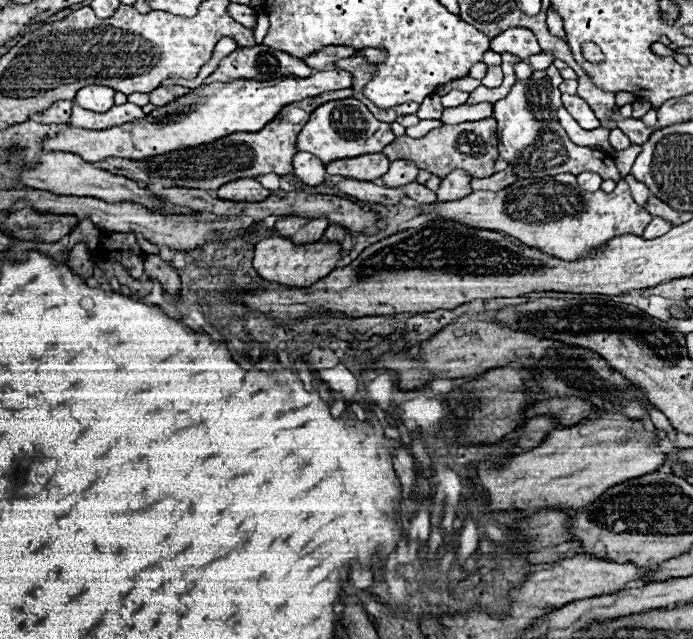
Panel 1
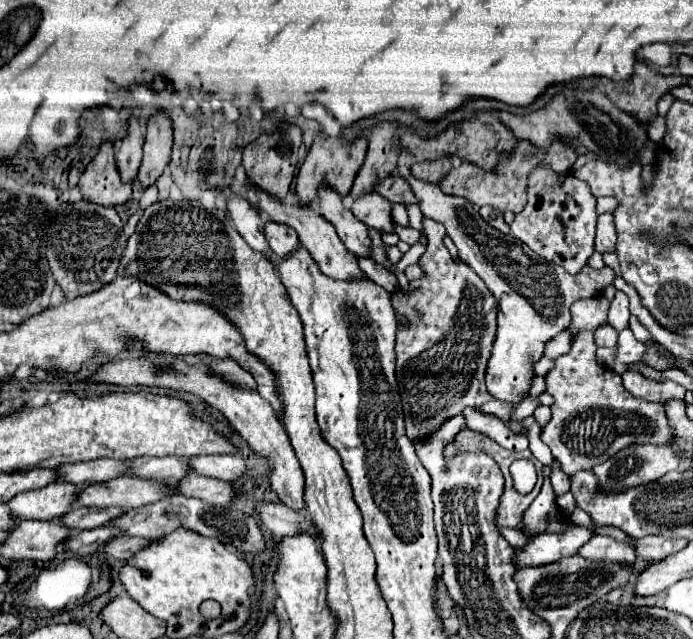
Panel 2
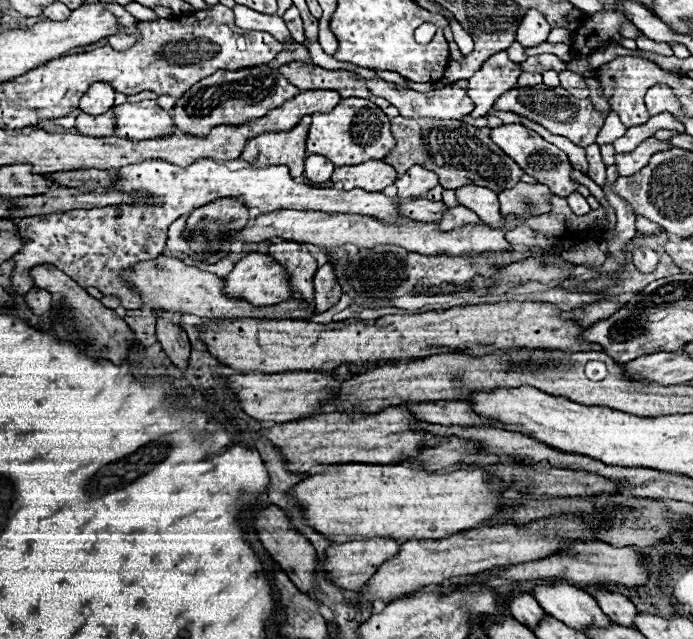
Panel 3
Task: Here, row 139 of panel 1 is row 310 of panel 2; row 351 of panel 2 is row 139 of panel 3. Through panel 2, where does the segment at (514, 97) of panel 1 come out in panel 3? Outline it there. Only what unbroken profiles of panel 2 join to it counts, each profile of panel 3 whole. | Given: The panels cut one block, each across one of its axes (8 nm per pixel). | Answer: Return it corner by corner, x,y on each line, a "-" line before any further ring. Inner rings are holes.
502,124
502,126
492,128
492,140
494,140
512,160
516,160
516,164
520,164
520,168
522,168
526,174
534,176
536,182
546,184
552,194
566,198
568,194
572,194
572,192
580,186
576,180
570,178
572,164
568,162
568,156
566,156
560,148
556,148
554,144
550,144
550,142
546,142
542,136
538,136
534,130
528,130
528,128
522,126
522,124

